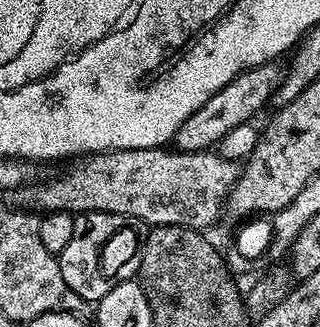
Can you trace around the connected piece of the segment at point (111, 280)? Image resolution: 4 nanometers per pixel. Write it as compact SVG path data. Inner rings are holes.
M108 211L80 214L73 225L69 245L57 256L65 285L81 297L84 304L95 305L117 285L134 280L143 260L143 242L147 240L148 224L137 217L114 215Z

